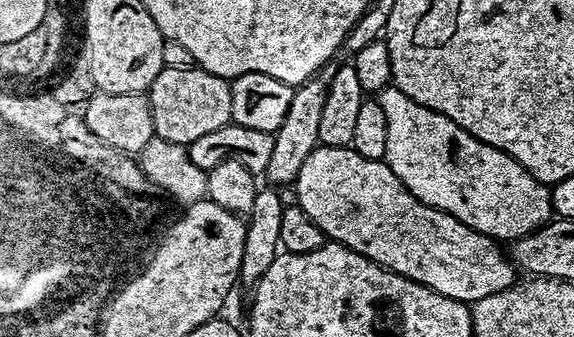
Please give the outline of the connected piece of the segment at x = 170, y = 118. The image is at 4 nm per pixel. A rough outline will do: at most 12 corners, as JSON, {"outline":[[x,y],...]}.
{"outline":[[163,69],[146,93],[155,136],[187,147],[232,121],[232,86]]}

